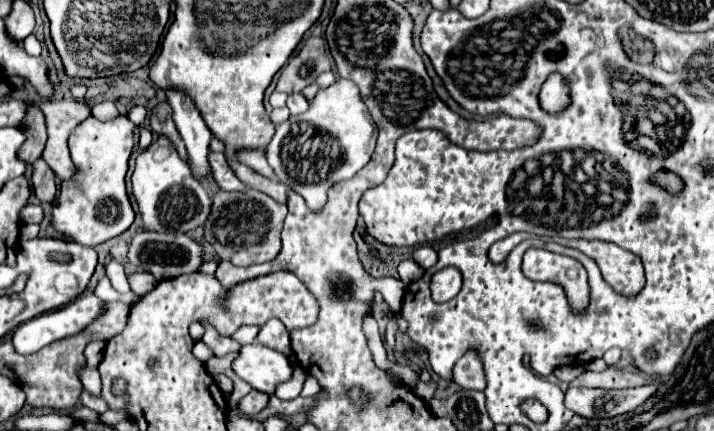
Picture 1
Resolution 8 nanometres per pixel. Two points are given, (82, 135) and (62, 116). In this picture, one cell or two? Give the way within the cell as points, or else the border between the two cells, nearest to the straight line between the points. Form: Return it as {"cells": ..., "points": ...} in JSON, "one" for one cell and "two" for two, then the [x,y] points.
{"cells":"two","points":[[59,181],[73,180],[75,178],[77,169],[71,158],[68,139],[71,132],[82,121],[92,117]]}

